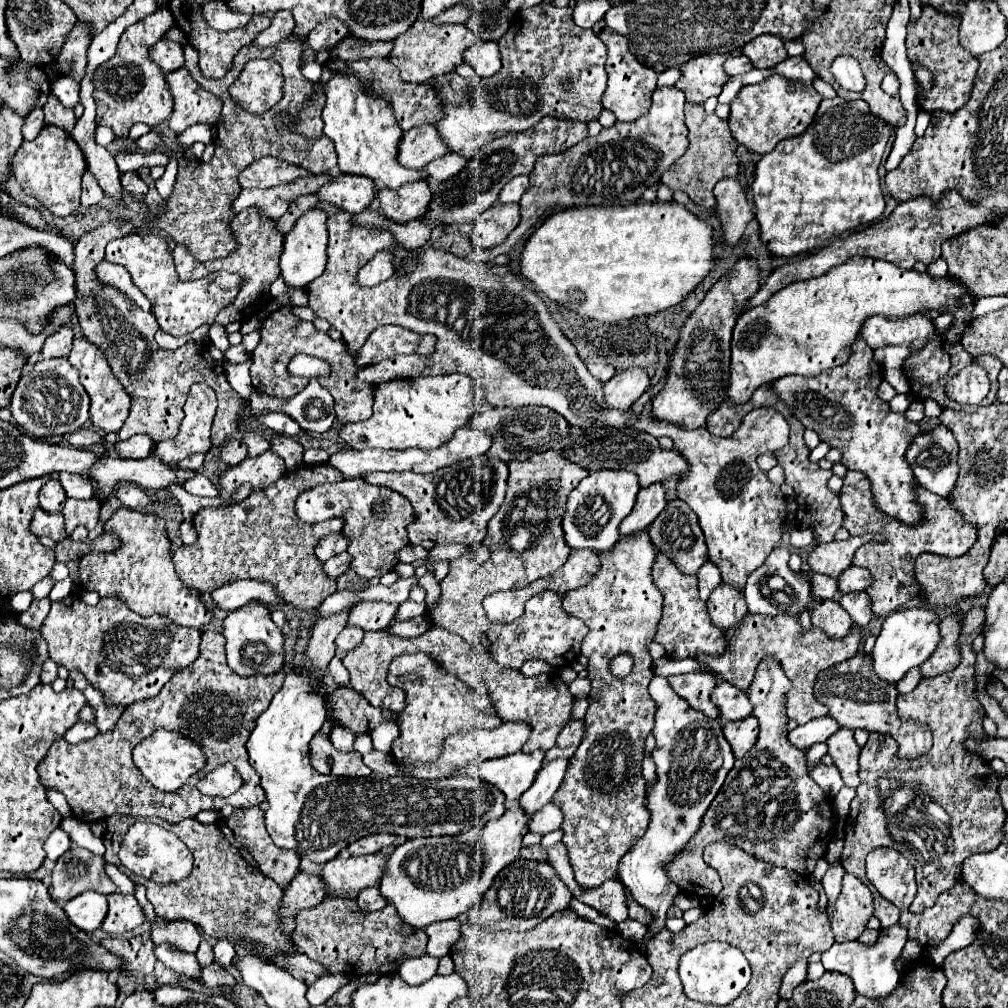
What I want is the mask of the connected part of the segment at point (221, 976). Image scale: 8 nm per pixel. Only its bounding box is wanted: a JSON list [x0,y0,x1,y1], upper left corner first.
[201,964,239,988]

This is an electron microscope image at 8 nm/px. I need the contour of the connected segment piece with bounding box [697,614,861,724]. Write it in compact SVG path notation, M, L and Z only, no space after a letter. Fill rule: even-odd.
M747 614L745 620L737 628L727 630L725 636L727 636L725 656L721 656L721 658L697 656L697 658L703 660L723 680L727 680L747 692L759 660L767 654L775 654L775 658L783 664L787 678L793 682L793 688L787 694L787 716L791 720L795 720L797 724L805 724L811 718L827 714L827 708L823 708L823 704L819 704L813 698L813 680L823 668L831 668L831 666L855 656L859 650L859 640L861 640L861 634L857 630L851 630L847 634L847 638L843 638L843 640L831 640L825 632L821 632L821 628L815 628L815 626L811 630L807 630L803 636L801 624L797 618L793 618L793 616L775 616L773 618L773 616L763 616L763 614Z

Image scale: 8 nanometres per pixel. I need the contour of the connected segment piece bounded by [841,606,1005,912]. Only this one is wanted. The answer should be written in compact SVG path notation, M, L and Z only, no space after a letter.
M983 606L971 608L967 616L961 622L961 634L959 634L959 654L961 662L955 670L939 674L935 678L921 680L917 688L911 694L899 694L897 696L897 714L901 720L915 720L921 724L927 724L933 732L933 746L931 750L917 758L917 760L899 760L897 758L897 742L889 734L871 732L867 744L861 748L859 758L859 778L861 784L857 786L857 796L851 802L851 810L847 816L847 828L845 828L845 848L841 854L841 864L845 872L855 874L861 882L865 882L869 888L869 880L865 876L865 856L869 850L875 850L879 846L895 848L897 852L905 854L909 862L915 866L917 872L917 896L913 904L909 906L909 912L923 912L925 908L931 908L937 898L949 890L953 884L961 880L959 862L963 862L967 856L975 852L989 852L991 848L997 848L1003 840L1003 820L1005 810L1001 806L1001 798L997 792L999 786L999 774L987 764L987 760L979 754L973 754L965 748L967 738L975 740L987 740L989 736L983 730L983 718L985 710L979 704L975 696L975 656L971 650L971 642L977 634L983 630Z

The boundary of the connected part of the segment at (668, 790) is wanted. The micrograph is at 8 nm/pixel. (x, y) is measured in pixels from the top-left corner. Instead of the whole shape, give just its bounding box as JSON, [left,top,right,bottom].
[617,676,735,950]

